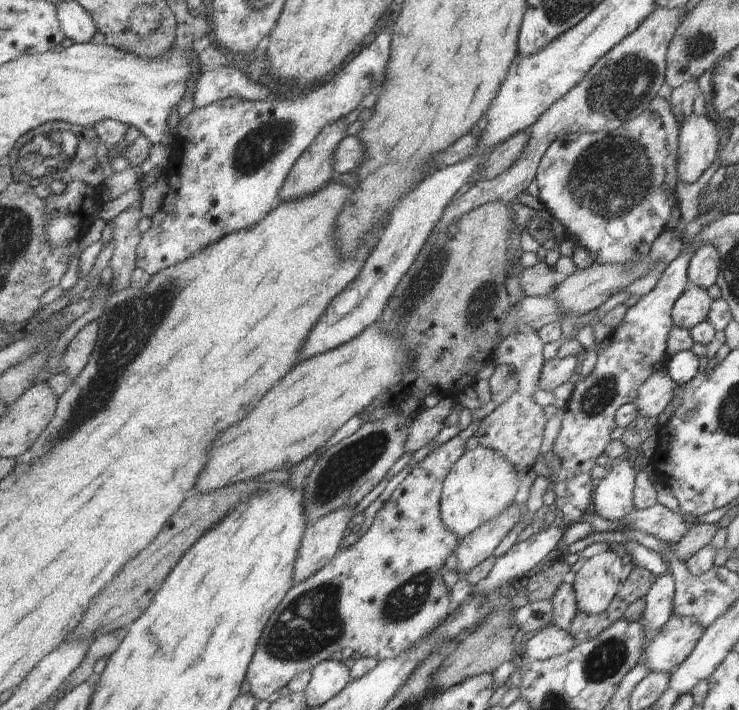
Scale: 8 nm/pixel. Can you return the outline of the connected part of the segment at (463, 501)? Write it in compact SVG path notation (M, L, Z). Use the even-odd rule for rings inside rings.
M487 446L465 452L444 482L441 516L445 524L462 540L489 520L502 516L515 502L520 473L499 453Z

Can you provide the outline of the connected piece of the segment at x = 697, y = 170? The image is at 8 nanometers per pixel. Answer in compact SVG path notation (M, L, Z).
M705 115L683 118L678 127L676 178L683 184L693 184L715 160L717 130Z

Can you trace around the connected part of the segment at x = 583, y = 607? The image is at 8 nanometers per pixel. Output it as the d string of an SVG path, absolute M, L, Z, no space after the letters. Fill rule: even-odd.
M605 550L585 559L576 575L571 577L577 598L577 609L584 614L597 615L605 611L618 592L621 558L613 554L613 551L615 550Z

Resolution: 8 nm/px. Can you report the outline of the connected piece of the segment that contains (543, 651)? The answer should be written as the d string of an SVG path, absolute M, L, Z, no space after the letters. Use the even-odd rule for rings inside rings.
M548 625L535 636L525 642L525 648L519 658L545 661L561 654L570 652L575 647L572 635L564 629L556 628L554 625Z

